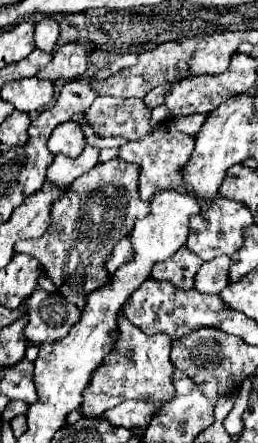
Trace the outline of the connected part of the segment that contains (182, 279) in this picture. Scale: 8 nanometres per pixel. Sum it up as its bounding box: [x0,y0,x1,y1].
[151,249,203,289]

